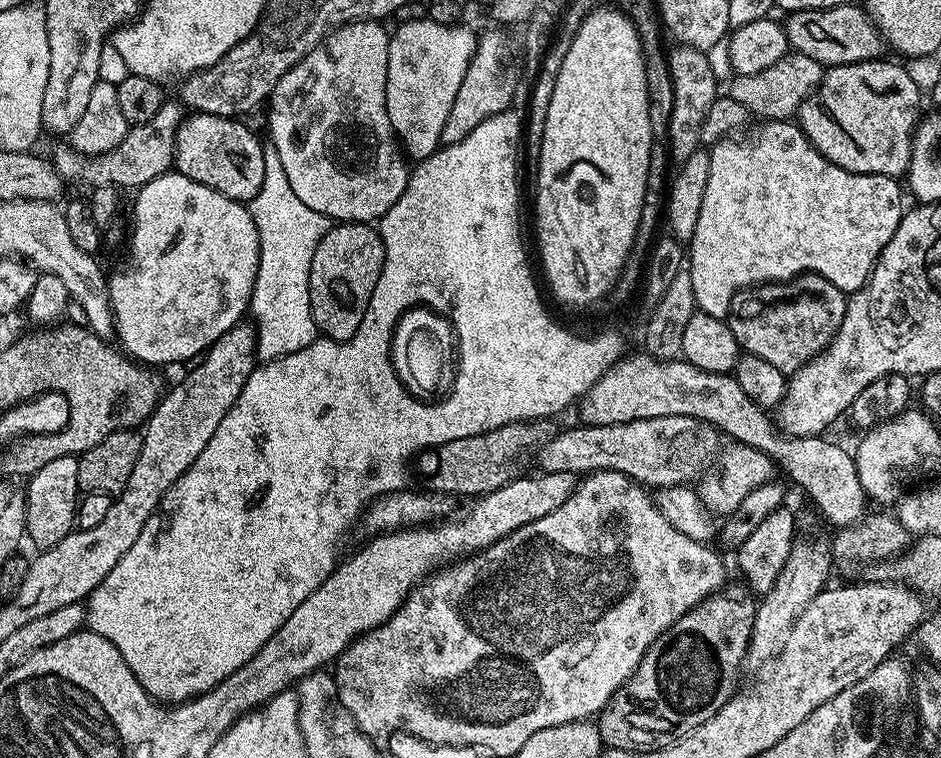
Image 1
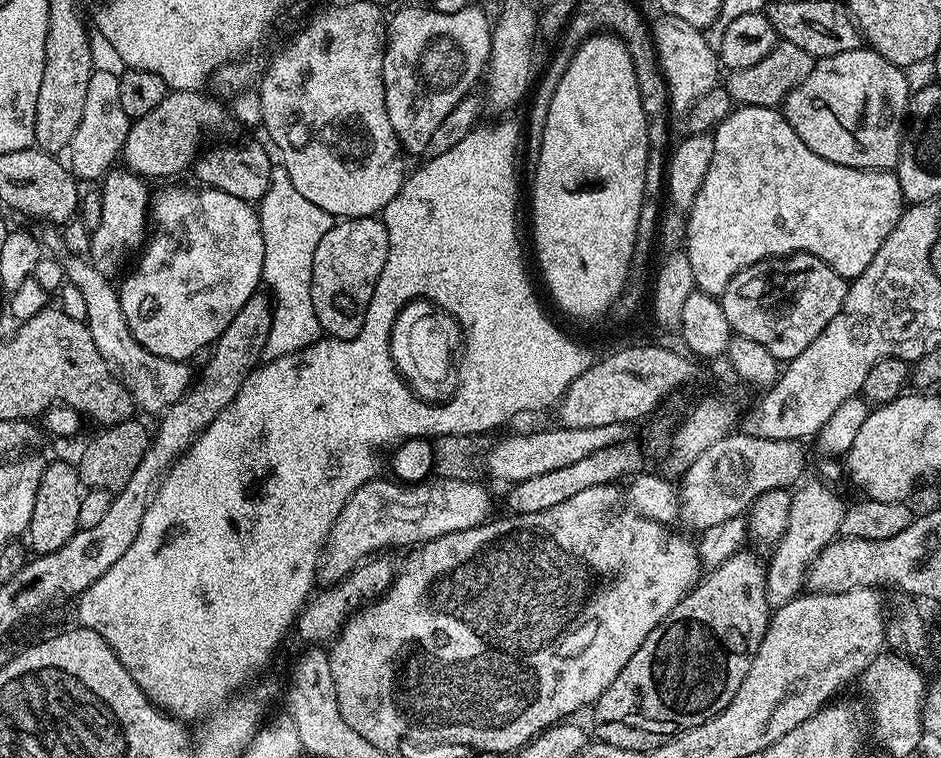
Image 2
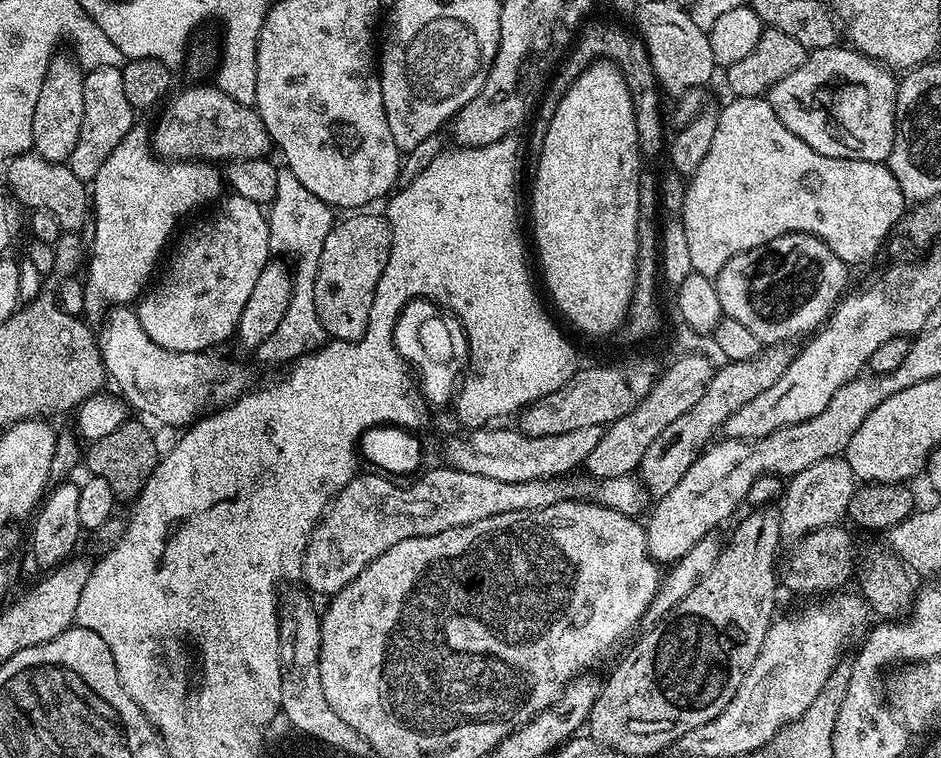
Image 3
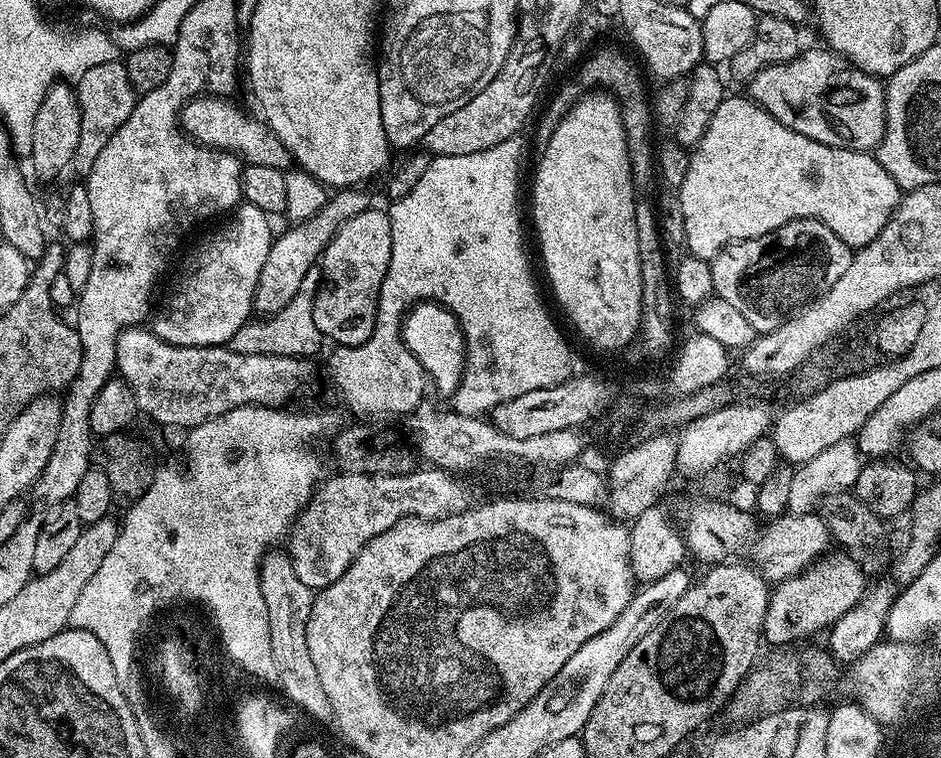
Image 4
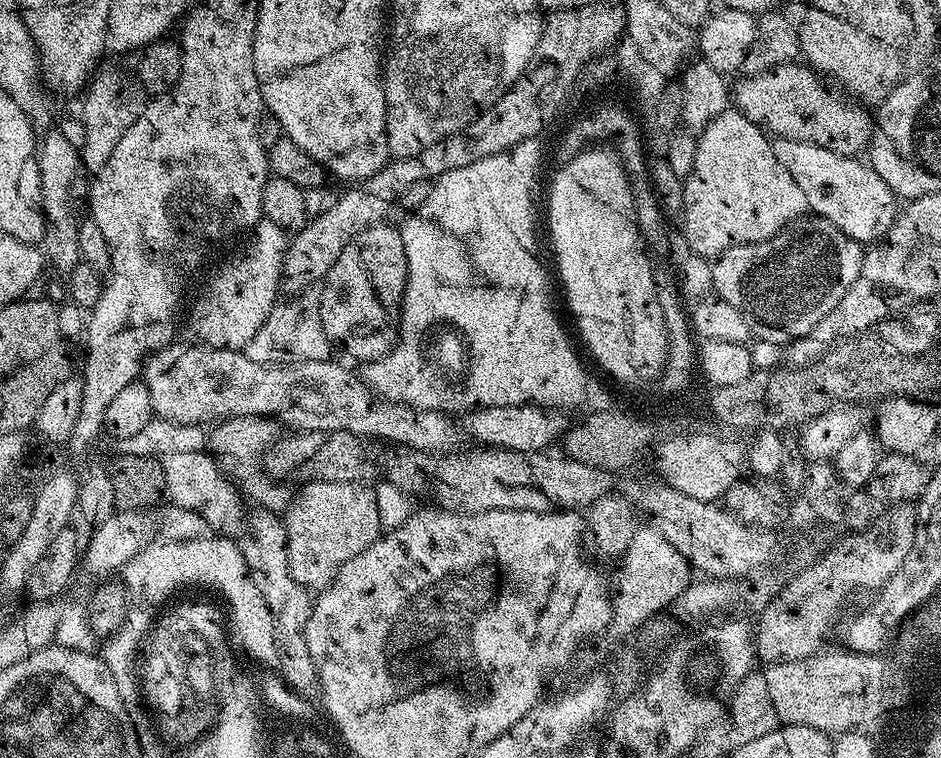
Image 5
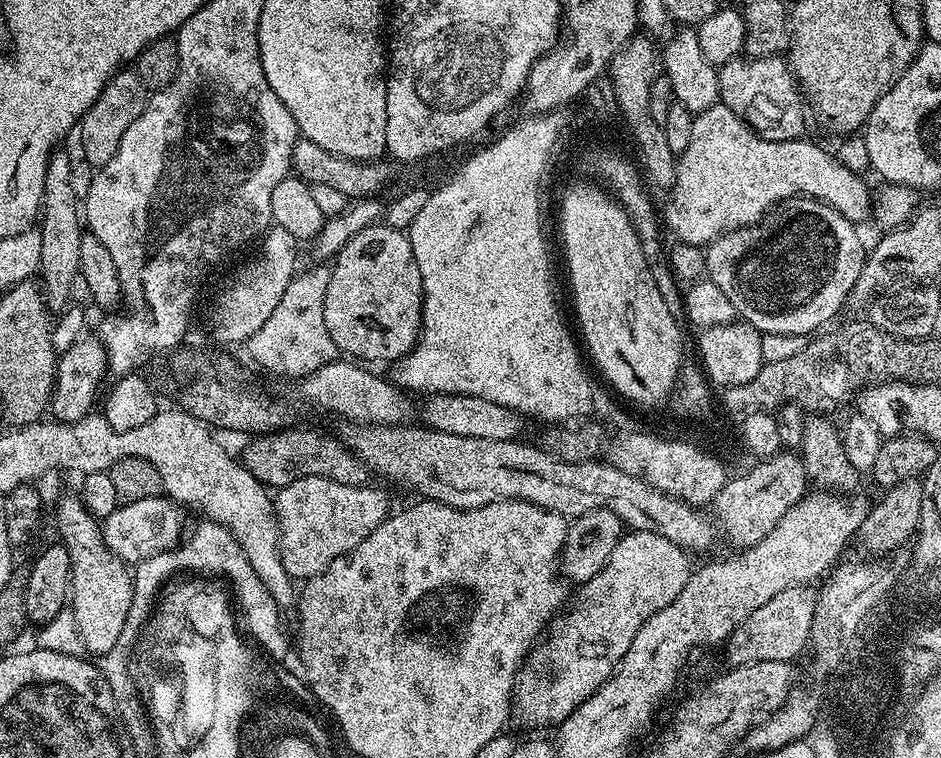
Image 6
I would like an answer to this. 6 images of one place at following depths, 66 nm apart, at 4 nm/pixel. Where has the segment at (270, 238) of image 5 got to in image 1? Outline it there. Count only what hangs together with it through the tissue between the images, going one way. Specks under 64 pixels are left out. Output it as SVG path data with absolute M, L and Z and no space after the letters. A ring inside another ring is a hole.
M175 170L146 182L135 196L128 257L116 273L108 276L115 337L120 338L119 347L144 366L195 361L226 330L241 323L249 311L260 265L260 239L254 218L241 201L226 198L226 194L218 194L218 190L210 190L210 186L202 186L202 182Z

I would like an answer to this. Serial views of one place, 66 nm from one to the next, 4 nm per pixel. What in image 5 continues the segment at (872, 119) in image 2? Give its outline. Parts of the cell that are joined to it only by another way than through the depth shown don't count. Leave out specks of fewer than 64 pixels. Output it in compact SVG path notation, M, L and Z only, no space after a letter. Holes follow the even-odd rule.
M807 63L780 64L777 68L744 74L736 88L734 84L734 104L736 100L739 111L769 133L777 132L777 137L823 144L835 152L860 154L870 144L870 112L860 105L863 103L847 104L823 82L821 73Z

